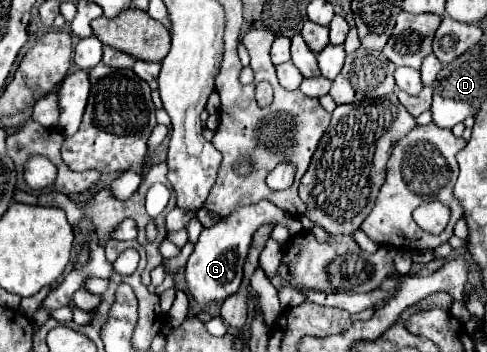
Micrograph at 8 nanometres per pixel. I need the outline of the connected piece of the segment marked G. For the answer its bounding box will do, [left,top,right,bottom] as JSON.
[184,199,302,305]

